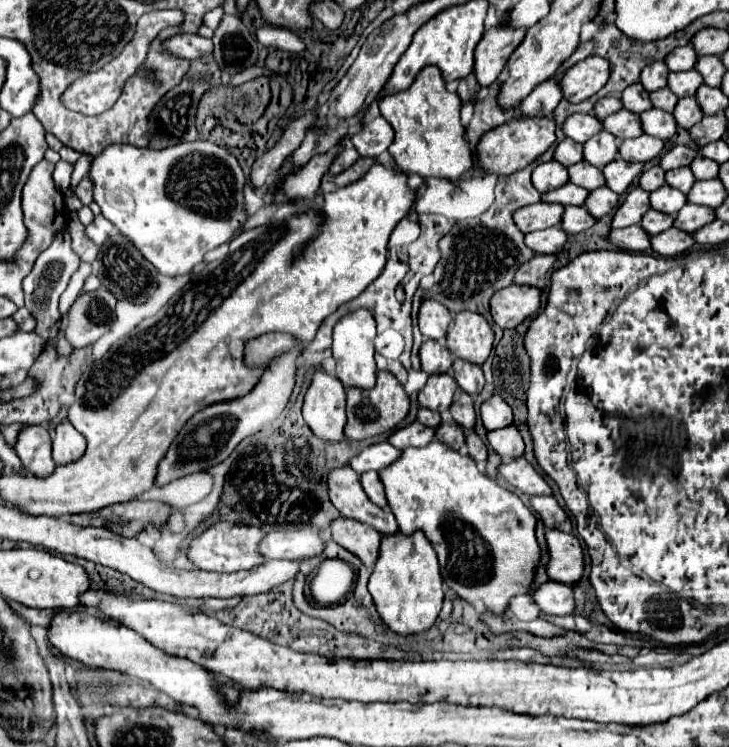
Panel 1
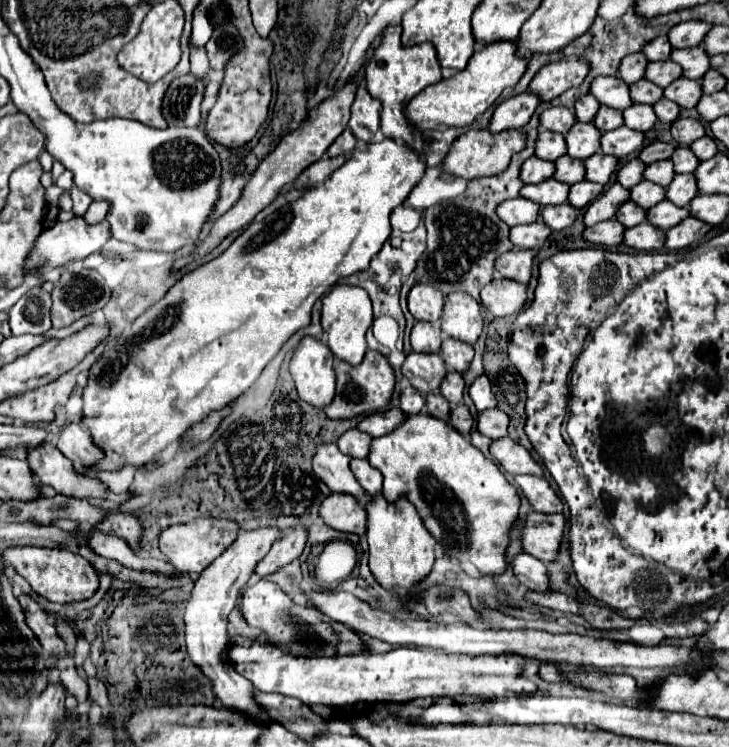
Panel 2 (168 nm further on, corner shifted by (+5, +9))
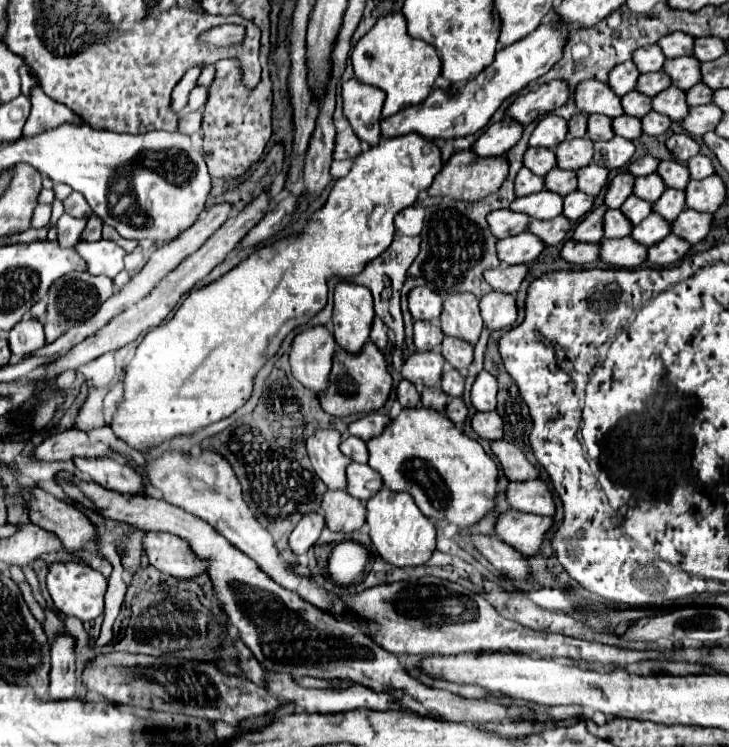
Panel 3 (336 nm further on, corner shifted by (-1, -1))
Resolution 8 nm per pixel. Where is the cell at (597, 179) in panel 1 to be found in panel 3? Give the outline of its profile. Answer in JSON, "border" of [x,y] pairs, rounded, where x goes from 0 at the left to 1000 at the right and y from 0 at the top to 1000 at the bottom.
{"border":[[[759,225],[748,233],[748,252],[767,262],[778,262],[781,257],[791,254],[791,238],[786,238],[786,230],[778,228],[772,230],[770,225]]]}

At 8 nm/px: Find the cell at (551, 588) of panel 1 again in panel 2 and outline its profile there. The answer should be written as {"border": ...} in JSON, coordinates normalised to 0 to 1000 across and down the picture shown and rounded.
{"border":[[[712,742],[704,750],[704,766],[712,774],[715,782],[720,782],[726,790],[734,793],[753,793],[753,771],[750,771],[750,760],[742,750],[734,750],[726,742]]]}

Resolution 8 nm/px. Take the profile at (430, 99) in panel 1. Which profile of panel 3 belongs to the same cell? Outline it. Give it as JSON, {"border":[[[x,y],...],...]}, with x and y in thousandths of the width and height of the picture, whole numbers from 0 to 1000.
{"border":[[[550,16],[531,19],[514,29],[514,35],[487,59],[481,70],[481,86],[490,107],[528,120],[528,158],[545,153],[550,142],[569,142],[583,134],[605,99],[605,80],[599,67],[591,59],[558,46],[558,29]]]}

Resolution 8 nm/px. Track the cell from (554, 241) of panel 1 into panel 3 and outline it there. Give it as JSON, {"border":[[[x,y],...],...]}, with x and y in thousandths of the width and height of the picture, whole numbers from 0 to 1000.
{"border":[[[715,311],[682,324],[682,345],[693,353],[726,353],[739,343],[742,335],[742,321],[726,311]]]}

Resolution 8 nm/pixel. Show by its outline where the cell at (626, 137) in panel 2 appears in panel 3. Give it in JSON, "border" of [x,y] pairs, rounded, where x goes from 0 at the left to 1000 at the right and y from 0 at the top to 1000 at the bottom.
{"border":[[[844,182],[833,190],[816,190],[816,206],[813,206],[813,220],[830,222],[835,228],[846,228],[863,220],[871,195],[866,187],[857,187],[852,182]]]}

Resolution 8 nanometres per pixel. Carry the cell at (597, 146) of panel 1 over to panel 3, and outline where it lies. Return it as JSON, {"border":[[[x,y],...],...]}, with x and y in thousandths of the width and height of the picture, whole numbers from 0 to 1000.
{"border":[[[808,182],[802,185],[778,185],[761,198],[764,225],[770,228],[794,228],[805,222],[813,212],[813,190]]]}

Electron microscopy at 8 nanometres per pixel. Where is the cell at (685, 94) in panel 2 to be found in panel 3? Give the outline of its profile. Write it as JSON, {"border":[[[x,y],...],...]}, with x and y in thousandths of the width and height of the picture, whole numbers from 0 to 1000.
{"border":[[[918,115],[909,123],[904,123],[901,129],[896,129],[893,139],[896,139],[898,150],[920,158],[923,163],[931,163],[945,150],[945,142],[940,137],[940,123],[929,120],[926,115]]]}

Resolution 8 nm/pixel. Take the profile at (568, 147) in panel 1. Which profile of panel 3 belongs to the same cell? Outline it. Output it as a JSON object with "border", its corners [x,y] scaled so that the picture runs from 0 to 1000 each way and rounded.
{"border":[[[723,198],[723,203],[717,206],[717,222],[726,225],[737,236],[748,236],[764,220],[759,212],[759,201],[753,201],[753,198]]]}

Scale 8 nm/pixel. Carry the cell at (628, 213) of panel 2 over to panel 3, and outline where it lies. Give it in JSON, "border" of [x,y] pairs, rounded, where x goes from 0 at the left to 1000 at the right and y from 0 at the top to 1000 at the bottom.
{"border":[[[833,281],[827,289],[830,319],[855,319],[863,316],[866,300],[857,297],[857,289],[849,281]]]}

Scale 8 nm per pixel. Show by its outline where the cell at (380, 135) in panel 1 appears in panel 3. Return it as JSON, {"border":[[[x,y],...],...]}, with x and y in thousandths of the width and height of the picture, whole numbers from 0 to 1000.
{"border":[[[481,104],[471,110],[468,129],[471,129],[471,153],[484,169],[484,177],[509,195],[520,193],[523,187],[520,161],[528,137],[528,123],[506,112],[498,112],[490,104]]]}

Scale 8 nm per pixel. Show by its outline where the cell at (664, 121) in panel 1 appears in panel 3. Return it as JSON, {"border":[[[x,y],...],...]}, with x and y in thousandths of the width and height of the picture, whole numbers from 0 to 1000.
{"border":[[[846,155],[841,158],[841,177],[852,185],[860,185],[860,187],[871,187],[879,182],[879,161],[877,158],[868,158],[868,155]]]}

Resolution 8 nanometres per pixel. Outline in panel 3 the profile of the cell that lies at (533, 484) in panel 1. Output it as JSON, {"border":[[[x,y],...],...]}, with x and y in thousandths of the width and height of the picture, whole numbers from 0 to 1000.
{"border":[[[679,589],[674,592],[674,602],[684,613],[695,643],[731,643],[739,637],[739,632],[726,621],[709,597],[693,589]]]}

